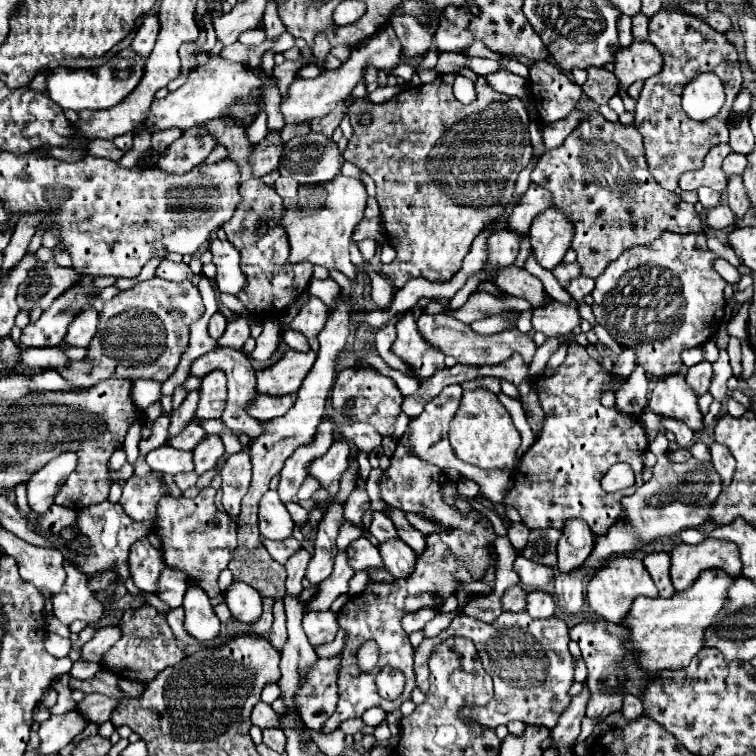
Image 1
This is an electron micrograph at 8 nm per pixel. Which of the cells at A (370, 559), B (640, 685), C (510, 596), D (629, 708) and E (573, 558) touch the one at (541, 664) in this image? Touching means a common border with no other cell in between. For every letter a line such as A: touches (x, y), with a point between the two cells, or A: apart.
A: apart
B: touches (568, 632)
C: touches (513, 611)
D: apart
E: apart

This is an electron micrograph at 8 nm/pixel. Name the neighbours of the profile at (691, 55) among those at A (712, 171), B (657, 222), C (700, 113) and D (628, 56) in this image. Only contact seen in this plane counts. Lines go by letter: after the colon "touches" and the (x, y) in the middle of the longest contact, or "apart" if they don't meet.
A: touches (702, 161)
B: touches (647, 164)
C: touches (682, 91)
D: touches (660, 59)

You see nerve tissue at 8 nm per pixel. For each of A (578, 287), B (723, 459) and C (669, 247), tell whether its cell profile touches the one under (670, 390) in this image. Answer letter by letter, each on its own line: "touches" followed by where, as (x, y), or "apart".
A: apart
B: apart
C: touches (666, 375)

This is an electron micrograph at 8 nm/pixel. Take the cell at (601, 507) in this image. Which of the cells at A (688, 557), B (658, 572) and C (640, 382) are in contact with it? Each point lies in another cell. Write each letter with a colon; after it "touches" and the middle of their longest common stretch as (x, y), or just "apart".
A: apart
B: apart
C: touches (625, 412)

